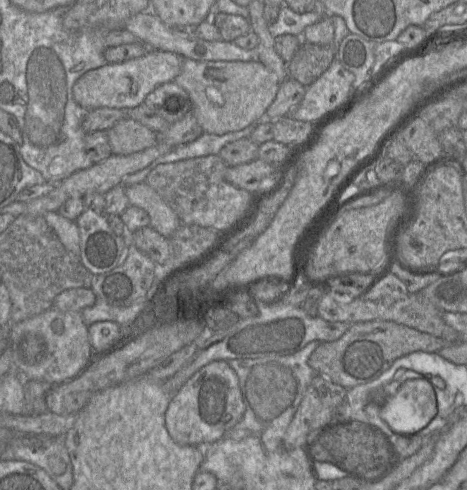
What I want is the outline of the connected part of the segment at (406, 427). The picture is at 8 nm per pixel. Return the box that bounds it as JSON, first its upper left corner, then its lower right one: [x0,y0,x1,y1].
[380,378,437,434]

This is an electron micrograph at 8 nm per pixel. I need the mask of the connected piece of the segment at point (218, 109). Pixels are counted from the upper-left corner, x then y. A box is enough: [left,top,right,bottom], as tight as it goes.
[174,58,280,135]

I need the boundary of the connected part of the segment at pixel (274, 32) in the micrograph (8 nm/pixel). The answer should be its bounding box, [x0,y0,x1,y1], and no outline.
[268,4,326,38]

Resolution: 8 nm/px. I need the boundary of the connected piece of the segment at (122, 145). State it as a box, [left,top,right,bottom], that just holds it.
[107,117,159,155]

